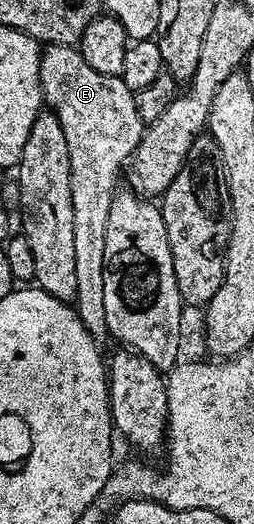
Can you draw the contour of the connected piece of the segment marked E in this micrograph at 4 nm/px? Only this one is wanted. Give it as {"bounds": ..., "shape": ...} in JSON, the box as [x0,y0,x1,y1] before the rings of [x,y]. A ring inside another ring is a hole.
{"bounds":[39,45,144,343],"shape":[[[46,45],[41,50],[39,59],[39,83],[42,89],[42,96],[45,104],[48,106],[49,112],[56,115],[56,119],[60,119],[60,127],[64,127],[64,143],[68,143],[68,159],[70,160],[70,182],[72,183],[72,232],[74,232],[76,246],[76,295],[73,304],[76,306],[78,318],[84,323],[84,327],[94,336],[94,340],[102,343],[107,340],[106,320],[104,319],[104,235],[108,235],[108,211],[114,202],[116,186],[118,181],[118,172],[123,172],[124,166],[133,158],[134,149],[140,143],[144,132],[144,126],[140,115],[136,111],[136,103],[134,102],[135,90],[126,86],[121,76],[104,75],[98,71],[88,67],[88,63],[84,61],[79,50],[72,45]]]}

